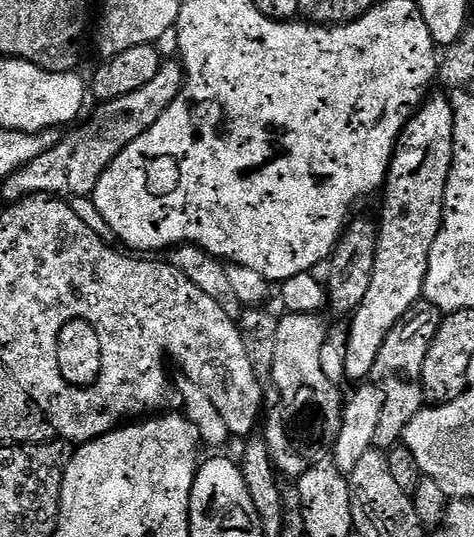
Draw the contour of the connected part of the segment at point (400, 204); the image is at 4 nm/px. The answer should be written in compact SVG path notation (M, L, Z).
M447 95L428 96L415 110L401 131L387 172L387 184L381 190L383 222L378 222L379 242L375 248L373 283L361 307L350 314L351 330L347 333L347 350L343 353L343 369L355 383L371 377L377 363L381 343L397 327L402 317L420 304L424 296L430 251L442 227L446 184L453 167L453 108Z

